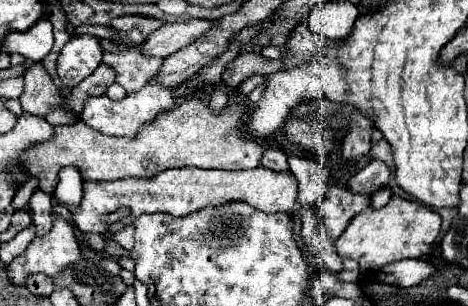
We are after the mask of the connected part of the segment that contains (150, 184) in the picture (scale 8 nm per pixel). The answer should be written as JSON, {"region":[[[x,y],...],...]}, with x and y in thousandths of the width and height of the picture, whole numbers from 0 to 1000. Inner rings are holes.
{"region":[[[419,546],[363,552],[325,585],[261,585],[261,592],[179,592],[179,650],[167,676],[150,676],[158,729],[175,761],[222,761],[222,709],[256,676],[274,676],[286,709],[303,696],[363,696],[372,709],[393,709],[444,670],[474,670],[483,657],[526,657],[538,676],[568,696],[637,696],[645,722],[645,775],[658,801],[671,801],[684,853],[697,879],[726,892],[731,846],[714,827],[714,788],[701,761],[688,761],[688,716],[675,703],[671,676],[650,676],[637,663],[637,592],[624,559],[577,559],[568,546],[547,546],[534,559],[440,559]]]}

